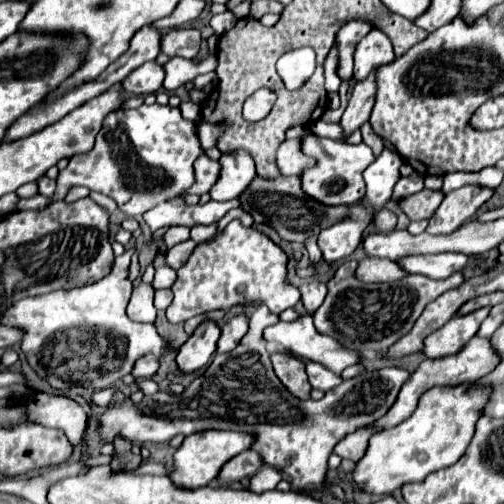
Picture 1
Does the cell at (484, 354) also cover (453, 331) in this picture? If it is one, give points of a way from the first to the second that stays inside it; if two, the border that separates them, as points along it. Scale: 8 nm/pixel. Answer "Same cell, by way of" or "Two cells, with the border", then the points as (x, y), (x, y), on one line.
Two cells, with the border (427, 358), (442, 358), (443, 356), (448, 356), (449, 354), (460, 352), (477, 335)

